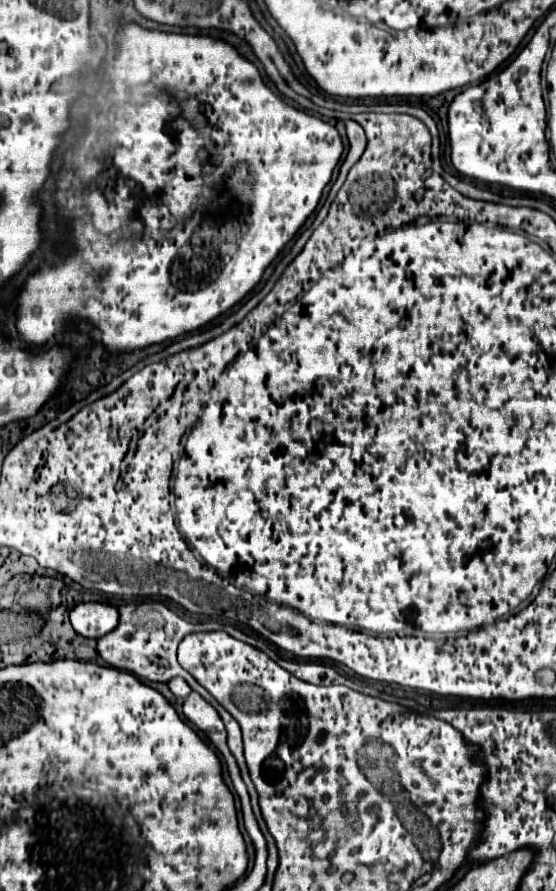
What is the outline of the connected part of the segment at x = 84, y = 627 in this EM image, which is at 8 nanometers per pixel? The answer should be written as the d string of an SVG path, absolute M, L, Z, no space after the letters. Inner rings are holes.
M80 603L70 611L70 623L78 635L100 639L118 625L118 609L108 603Z

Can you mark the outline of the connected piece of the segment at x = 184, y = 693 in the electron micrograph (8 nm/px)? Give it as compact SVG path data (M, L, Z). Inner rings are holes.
M174 677L174 679L168 683L168 687L170 687L170 691L172 691L176 697L188 697L190 691L192 691L182 677Z

